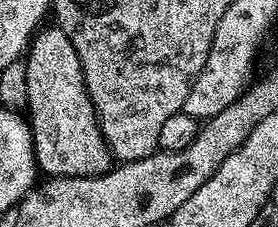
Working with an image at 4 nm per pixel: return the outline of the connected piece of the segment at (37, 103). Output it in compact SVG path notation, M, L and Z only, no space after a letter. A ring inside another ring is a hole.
M38 28L34 33L23 61L33 156L37 159L38 170L49 177L98 177L113 168L115 158L103 139L97 112L85 90L79 55L75 55L75 47L71 47L71 39L67 39L62 29L45 28Z

